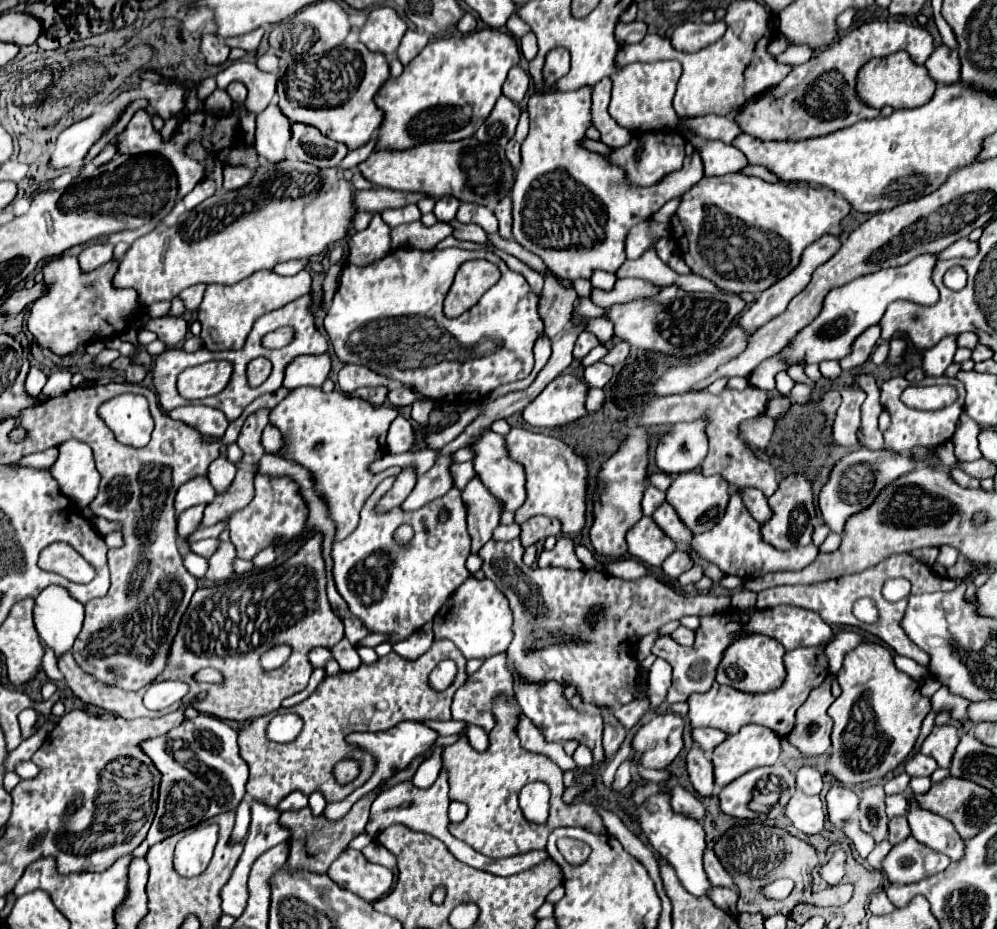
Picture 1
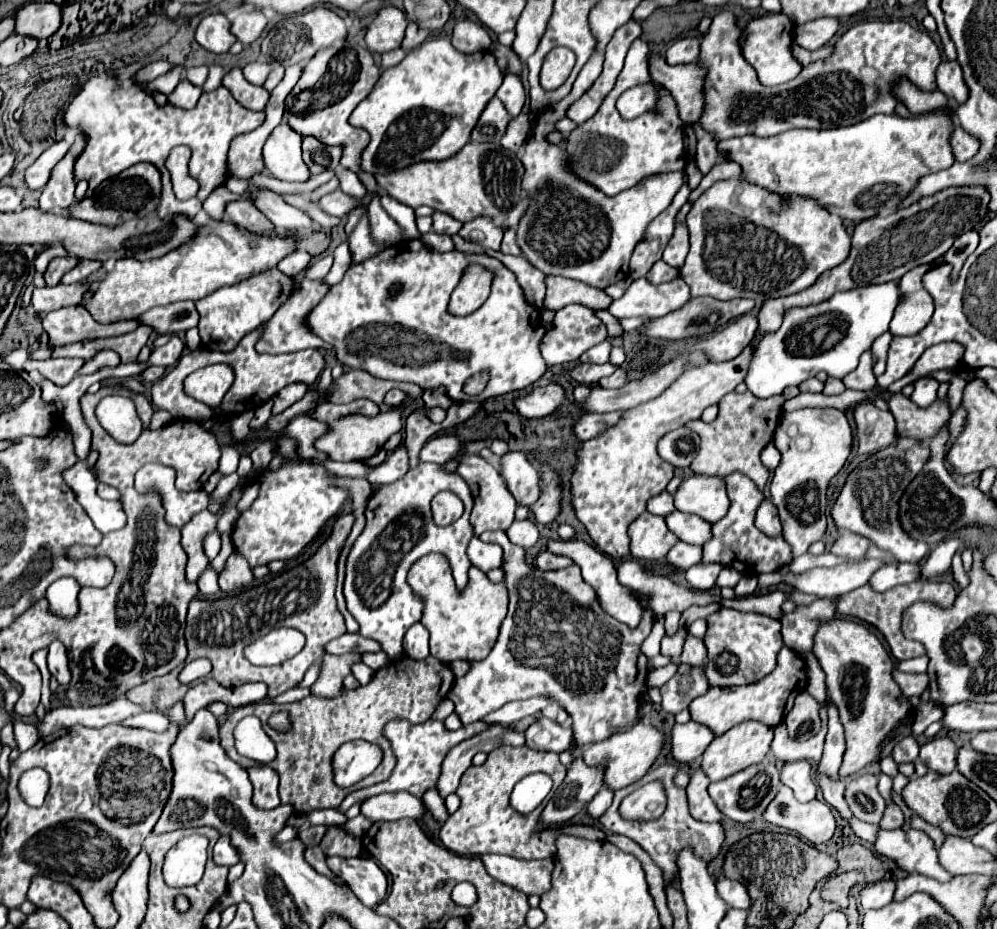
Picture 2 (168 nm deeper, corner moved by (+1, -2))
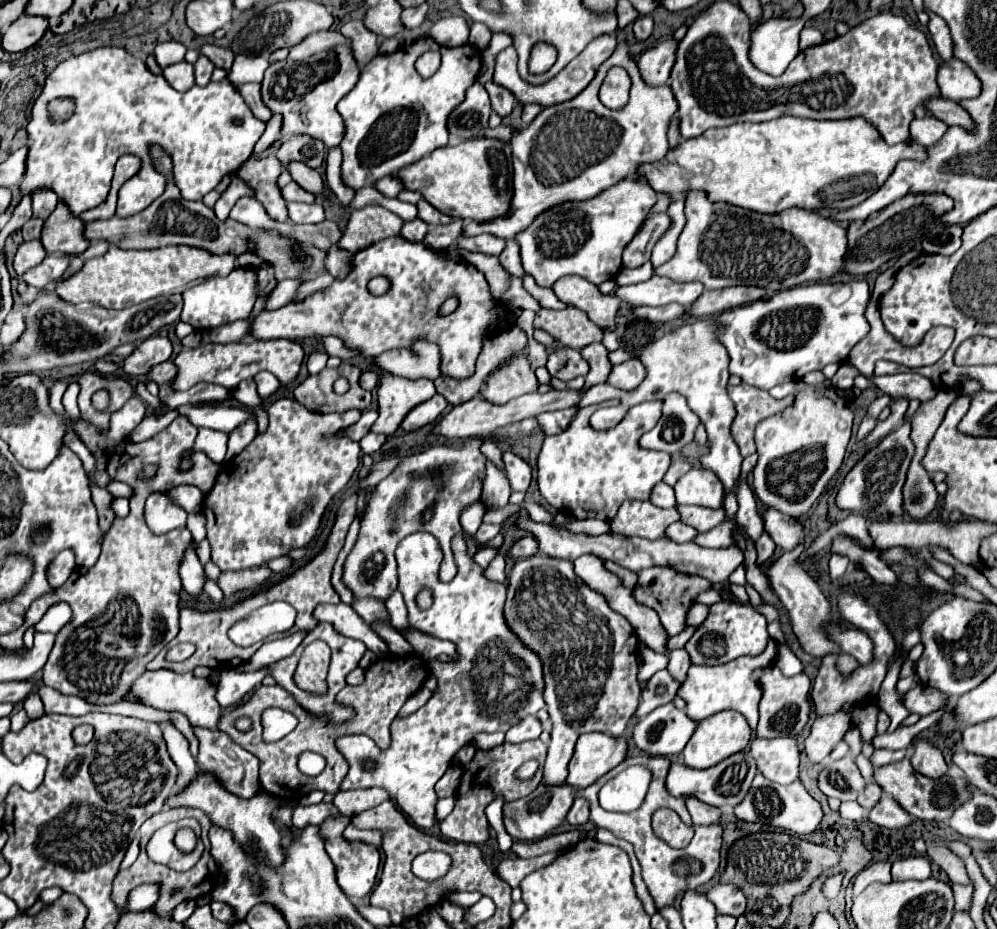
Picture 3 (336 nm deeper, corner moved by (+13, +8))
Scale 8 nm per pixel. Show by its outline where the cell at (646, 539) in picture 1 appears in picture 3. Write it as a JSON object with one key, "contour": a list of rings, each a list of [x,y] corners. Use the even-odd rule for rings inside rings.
{"contour":[[[625,500],[617,516],[609,522],[611,532],[621,536],[639,536],[647,540],[657,540],[665,534],[667,526],[677,522],[677,506],[663,510],[653,506],[649,500]]]}

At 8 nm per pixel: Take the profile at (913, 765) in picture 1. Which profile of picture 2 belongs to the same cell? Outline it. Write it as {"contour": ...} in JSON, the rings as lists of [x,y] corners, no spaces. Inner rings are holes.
{"contour":[[[907,736],[903,740],[899,740],[893,748],[893,760],[897,764],[907,764],[907,762],[915,762],[919,758],[919,744],[915,742],[915,738]]]}

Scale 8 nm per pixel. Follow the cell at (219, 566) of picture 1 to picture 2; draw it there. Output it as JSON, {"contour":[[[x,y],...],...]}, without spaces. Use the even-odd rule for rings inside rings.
{"contour":[[[233,552],[221,574],[219,574],[219,586],[225,594],[231,594],[231,592],[237,592],[237,590],[245,590],[249,588],[253,582],[253,574],[251,574],[251,568],[249,564],[243,560],[243,556],[239,552]]]}

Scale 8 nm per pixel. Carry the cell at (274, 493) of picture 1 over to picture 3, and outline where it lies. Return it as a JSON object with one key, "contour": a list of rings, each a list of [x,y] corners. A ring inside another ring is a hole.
{"contour":[[[281,398],[269,406],[267,414],[267,430],[263,434],[257,432],[253,442],[241,454],[221,464],[221,474],[217,476],[215,486],[205,494],[201,504],[207,540],[211,544],[211,560],[223,572],[263,566],[273,558],[287,556],[291,550],[307,546],[315,538],[333,496],[345,488],[345,484],[359,468],[359,444],[347,436],[339,436],[339,432],[359,420],[359,410],[349,410],[343,414],[317,414],[305,410],[305,406],[295,400]]]}

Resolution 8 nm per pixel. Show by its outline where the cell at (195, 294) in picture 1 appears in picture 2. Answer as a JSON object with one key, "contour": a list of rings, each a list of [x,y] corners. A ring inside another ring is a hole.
{"contour":[[[183,300],[183,302],[151,308],[149,312],[141,316],[141,322],[153,326],[155,334],[175,334],[175,332],[185,332],[197,326],[199,314],[193,302]]]}

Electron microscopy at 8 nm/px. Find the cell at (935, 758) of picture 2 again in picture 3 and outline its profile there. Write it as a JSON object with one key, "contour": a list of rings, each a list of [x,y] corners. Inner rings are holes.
{"contour":[[[919,740],[915,744],[915,752],[911,756],[911,766],[919,774],[923,774],[927,778],[933,778],[933,780],[947,774],[947,764],[943,760],[943,754],[939,752],[937,746],[933,746],[927,740]]]}

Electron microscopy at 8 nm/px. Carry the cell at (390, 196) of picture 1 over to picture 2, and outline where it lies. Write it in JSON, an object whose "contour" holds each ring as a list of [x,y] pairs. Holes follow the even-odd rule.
{"contour":[[[335,190],[335,192],[327,194],[327,196],[323,196],[323,198],[319,200],[319,204],[321,204],[321,208],[323,208],[327,214],[345,218],[351,210],[355,210],[355,208],[359,208],[359,206],[365,206],[365,208],[367,208],[367,206],[371,204],[371,200],[373,200],[373,194],[369,194],[369,192],[367,192],[365,198],[357,200],[357,198],[345,194],[345,192],[341,192],[341,190]]]}

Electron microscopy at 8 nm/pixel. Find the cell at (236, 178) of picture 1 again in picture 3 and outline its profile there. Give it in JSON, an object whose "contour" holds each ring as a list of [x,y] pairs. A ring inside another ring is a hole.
{"contour":[[[289,202],[287,210],[289,210],[291,222],[295,222],[295,224],[319,224],[325,220],[325,212],[319,202],[315,202],[315,204]]]}

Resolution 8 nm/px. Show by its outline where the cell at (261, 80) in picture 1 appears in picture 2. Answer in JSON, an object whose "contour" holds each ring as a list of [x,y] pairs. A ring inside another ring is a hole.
{"contour":[[[209,66],[208,77],[204,84],[205,91],[210,92],[219,88],[222,85],[223,74],[225,74],[225,68]]]}

